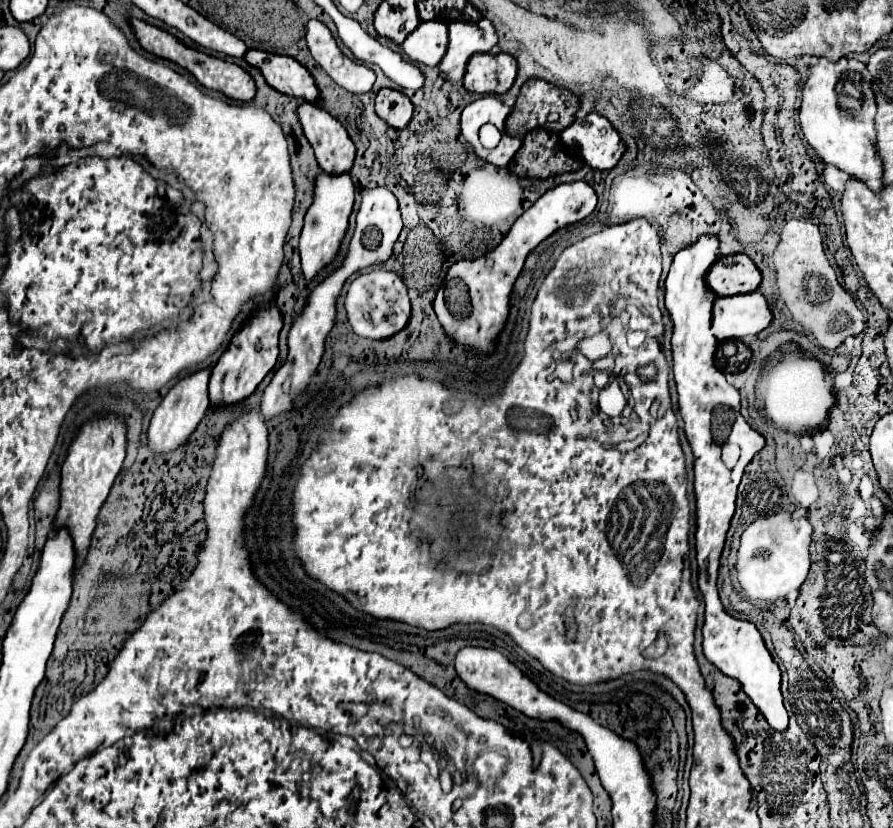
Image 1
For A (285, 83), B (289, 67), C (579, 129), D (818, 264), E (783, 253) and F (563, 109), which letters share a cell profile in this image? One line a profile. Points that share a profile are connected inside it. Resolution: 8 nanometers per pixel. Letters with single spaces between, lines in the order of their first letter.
A B
C
D E
F

